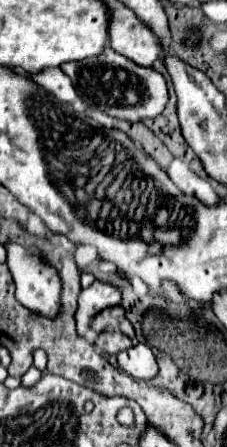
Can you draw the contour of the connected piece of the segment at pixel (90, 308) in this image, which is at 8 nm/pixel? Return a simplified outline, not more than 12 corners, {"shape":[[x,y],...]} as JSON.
{"shape":[[108,283],[80,291],[76,327],[90,331],[94,315],[120,305],[120,291]]}

